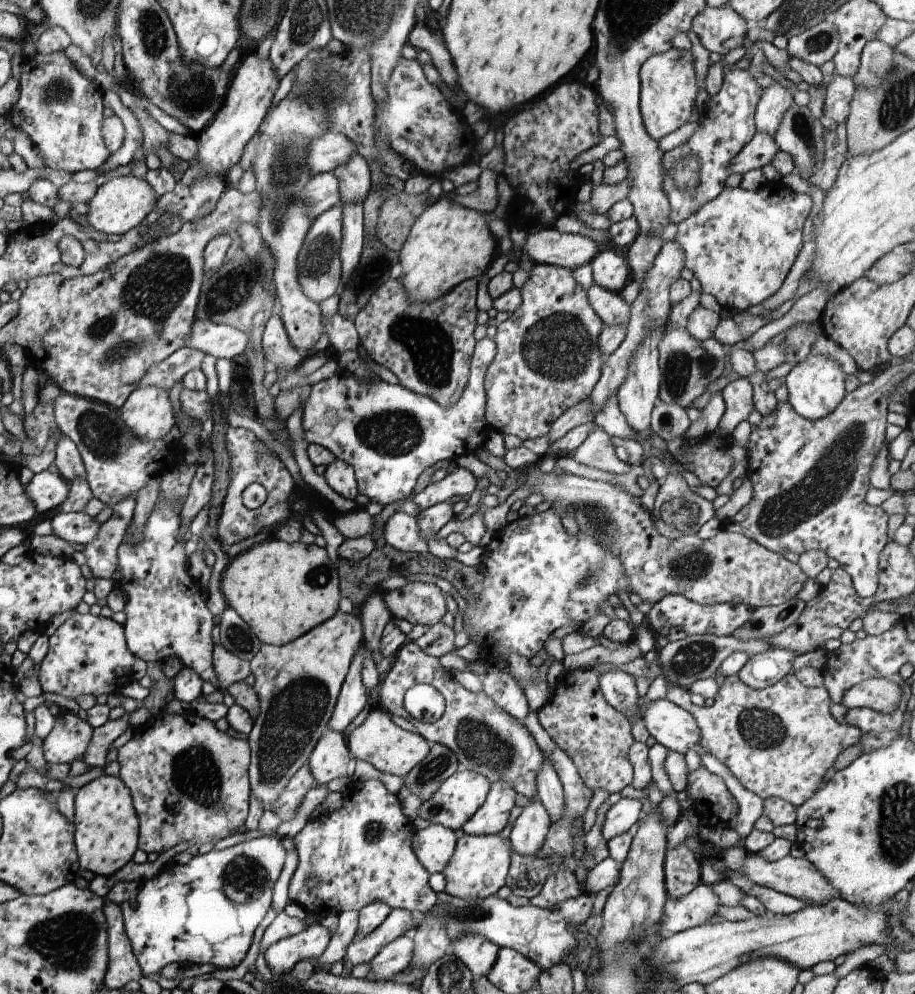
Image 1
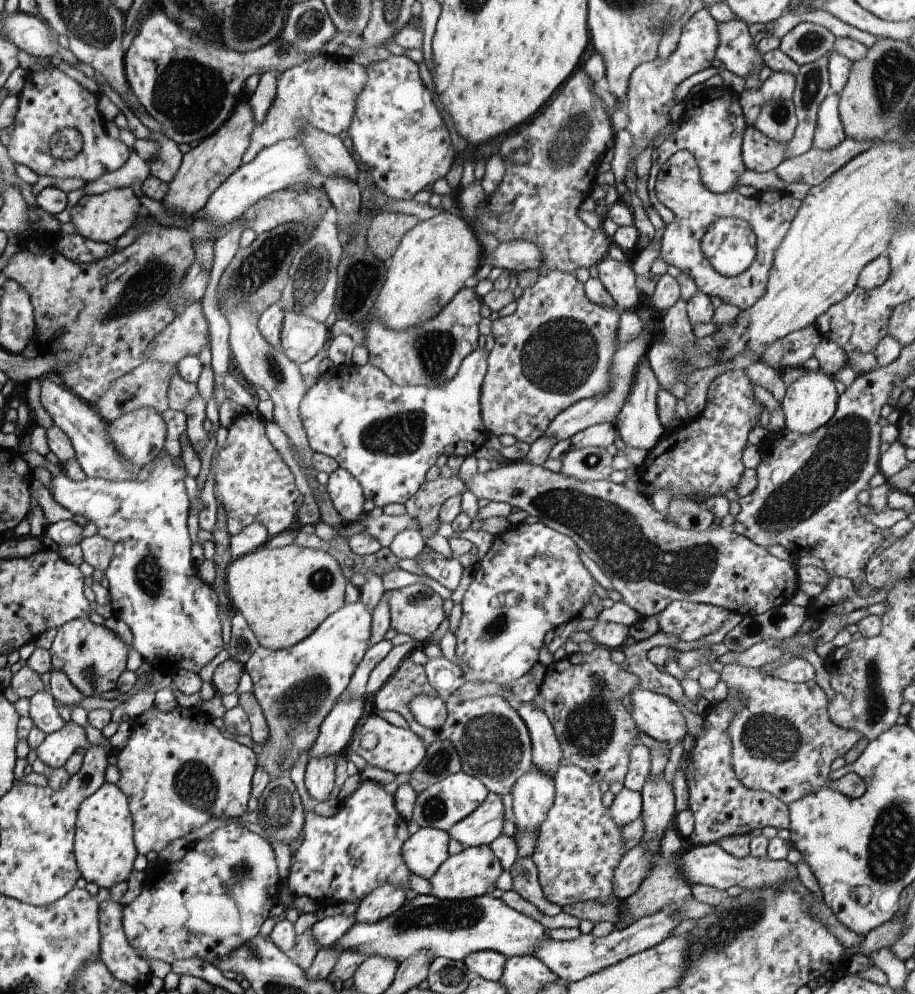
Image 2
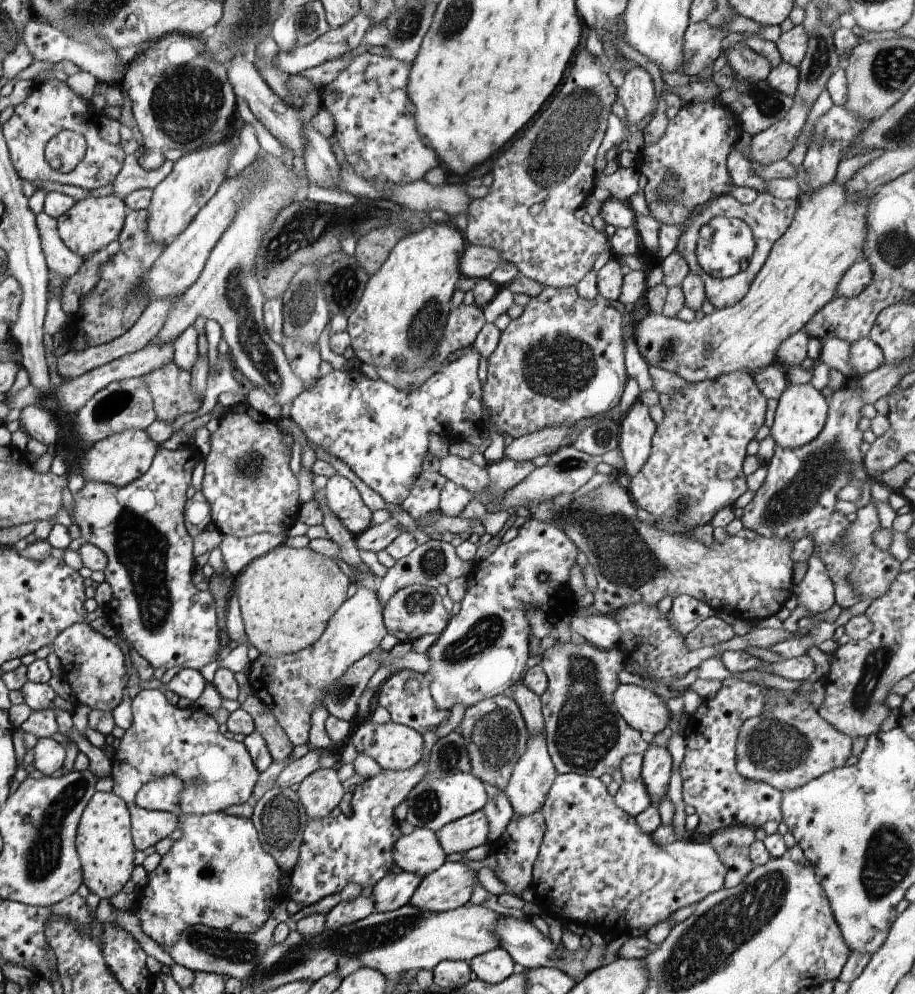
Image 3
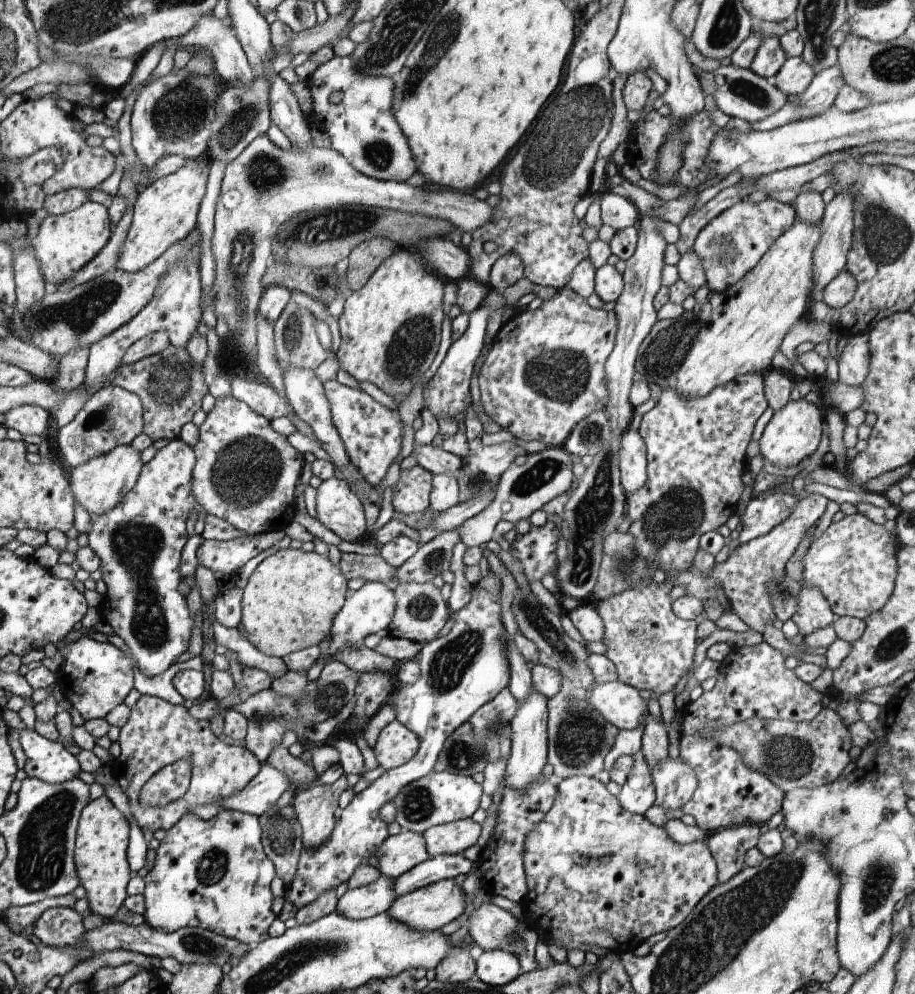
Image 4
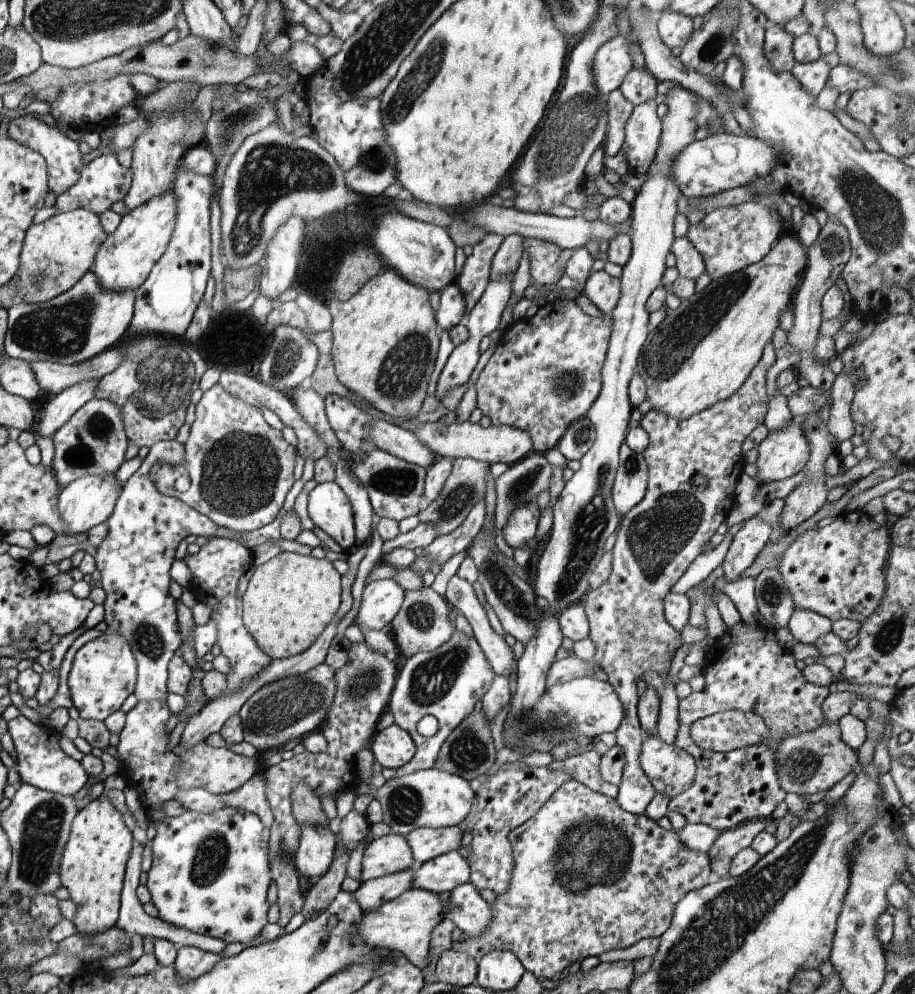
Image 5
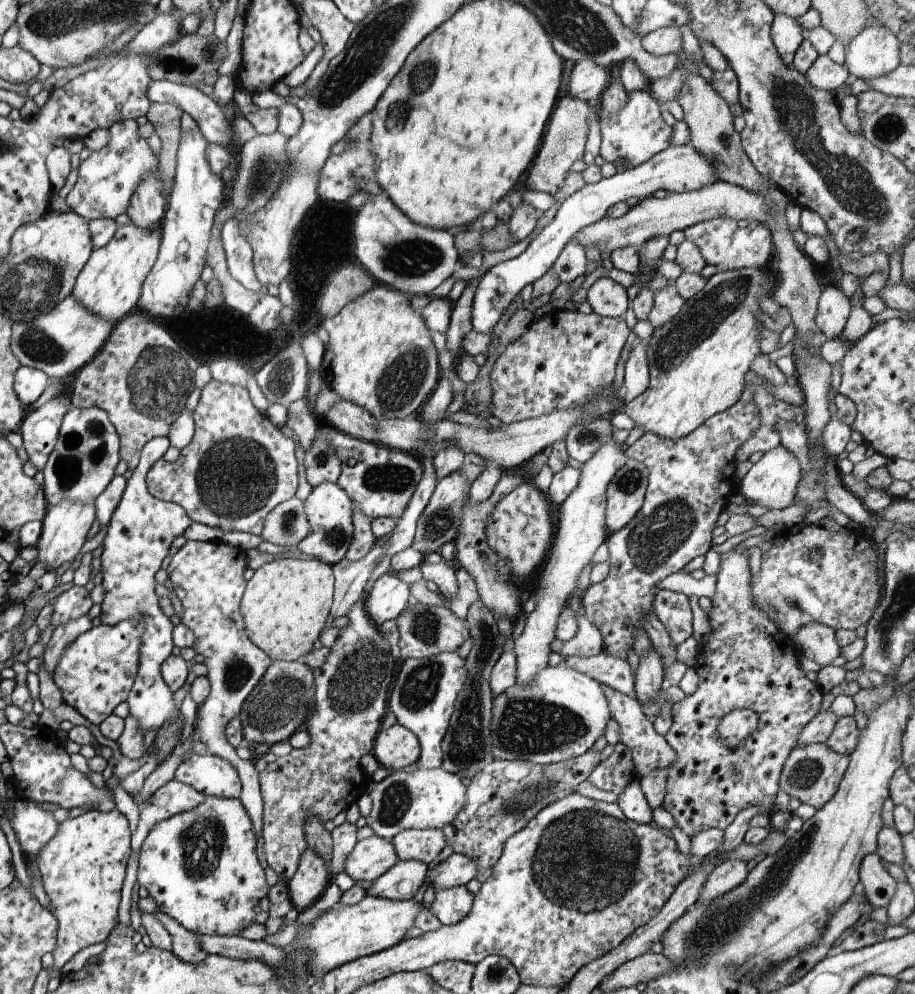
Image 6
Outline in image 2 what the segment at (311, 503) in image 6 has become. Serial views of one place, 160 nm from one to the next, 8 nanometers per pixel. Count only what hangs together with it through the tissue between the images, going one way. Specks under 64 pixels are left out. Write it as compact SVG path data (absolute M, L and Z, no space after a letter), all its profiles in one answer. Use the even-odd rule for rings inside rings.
M339 466L329 474L326 488L344 524L357 521L364 514L363 488L351 472Z

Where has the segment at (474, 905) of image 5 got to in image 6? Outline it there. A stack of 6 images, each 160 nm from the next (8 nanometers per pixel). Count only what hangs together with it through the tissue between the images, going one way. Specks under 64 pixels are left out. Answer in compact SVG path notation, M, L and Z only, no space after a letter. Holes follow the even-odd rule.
M467 885L446 890L436 889L435 895L434 904L429 909L443 925L455 925L457 922L460 922L470 912L475 899L475 895L468 890Z

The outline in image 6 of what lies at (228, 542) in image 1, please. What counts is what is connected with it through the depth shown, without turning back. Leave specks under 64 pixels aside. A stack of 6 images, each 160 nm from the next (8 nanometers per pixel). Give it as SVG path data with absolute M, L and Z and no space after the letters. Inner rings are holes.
M212 379L201 389L201 397L193 412L193 419L195 422L195 433L191 438L190 444L181 450L175 462L168 462L161 459L149 470L149 490L153 493L154 498L161 499L162 501L170 501L171 503L178 503L189 514L193 522L201 522L208 526L216 526L216 528L221 528L224 533L240 531L250 532L250 534L256 534L256 536L260 535L263 531L267 514L270 514L270 511L274 510L278 504L286 502L296 494L296 488L298 486L298 462L296 461L294 453L297 446L290 437L284 435L283 432L270 421L268 415L260 414L256 407L254 407L247 389L240 385L221 383L220 381Z

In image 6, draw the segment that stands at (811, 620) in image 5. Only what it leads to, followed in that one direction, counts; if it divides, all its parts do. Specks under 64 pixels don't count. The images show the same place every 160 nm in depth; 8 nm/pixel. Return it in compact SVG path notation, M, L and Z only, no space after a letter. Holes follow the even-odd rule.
M808 623L798 628L791 639L796 645L801 645L800 654L804 654L823 667L830 665L832 660L840 655L835 632L831 626Z

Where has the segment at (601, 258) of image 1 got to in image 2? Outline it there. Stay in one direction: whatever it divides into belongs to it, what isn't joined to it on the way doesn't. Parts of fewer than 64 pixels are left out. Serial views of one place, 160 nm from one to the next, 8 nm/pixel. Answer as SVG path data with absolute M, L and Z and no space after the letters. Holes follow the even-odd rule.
M610 256L598 264L598 278L610 296L617 302L619 310L635 310L640 304L640 291L636 288L636 274L626 261L620 262Z

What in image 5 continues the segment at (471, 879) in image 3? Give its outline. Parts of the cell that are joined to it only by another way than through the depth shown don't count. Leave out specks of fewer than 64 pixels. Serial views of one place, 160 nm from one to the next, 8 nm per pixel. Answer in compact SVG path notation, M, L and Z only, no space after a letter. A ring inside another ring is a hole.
M412 887L395 900L384 902L376 910L364 912L362 920L352 932L360 942L368 944L370 948L399 951L407 962L414 964L421 971L426 971L432 930L443 919L444 908L438 894Z

